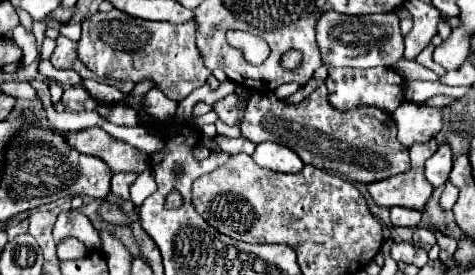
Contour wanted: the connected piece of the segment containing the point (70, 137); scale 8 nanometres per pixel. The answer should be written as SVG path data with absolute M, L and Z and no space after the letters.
M99 127L79 131L79 133L65 133L65 137L81 153L103 159L111 167L113 173L119 173L119 171L141 173L147 169L145 153L141 153L139 149L135 149L133 145L129 145L121 139L115 139L113 135L109 135L107 131L103 131Z

